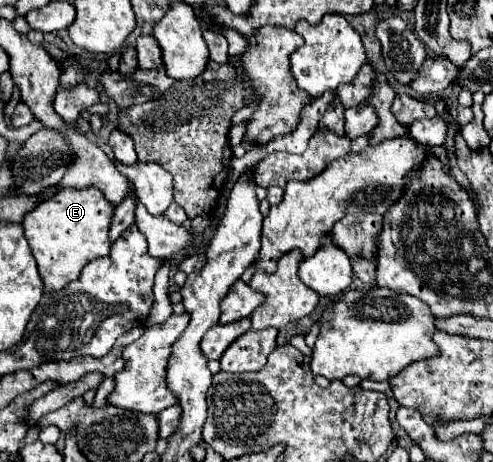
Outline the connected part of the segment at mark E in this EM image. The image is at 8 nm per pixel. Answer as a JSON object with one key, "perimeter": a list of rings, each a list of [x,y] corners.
{"perimeter":[[[63,189],[23,217],[21,225],[39,267],[43,293],[61,291],[81,275],[87,263],[109,255],[111,243],[107,233],[113,209],[99,189]]]}

